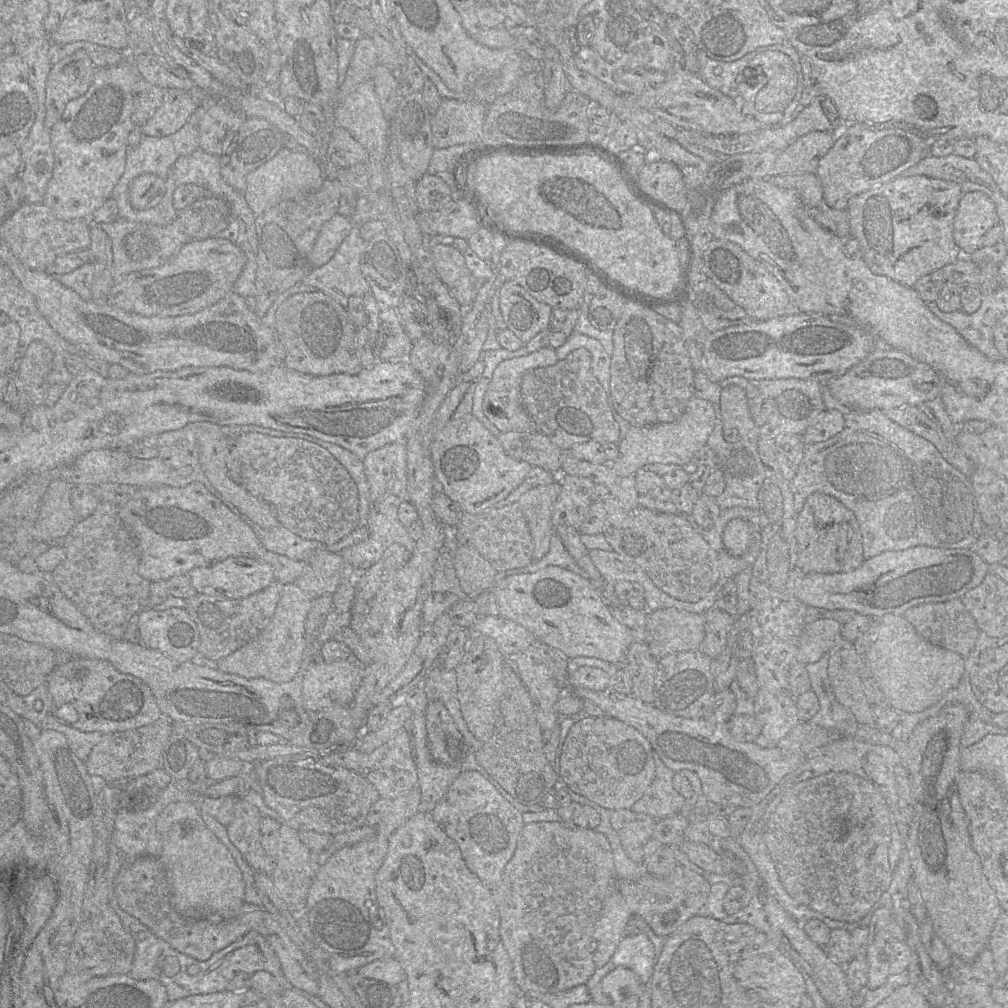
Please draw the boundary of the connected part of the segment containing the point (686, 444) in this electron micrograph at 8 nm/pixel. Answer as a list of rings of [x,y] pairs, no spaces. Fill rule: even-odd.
[[[693,396],[684,413],[674,422],[657,423],[650,426],[630,427],[619,443],[619,457],[610,463],[613,471],[621,477],[634,476],[646,464],[688,464],[695,453],[707,444],[709,435],[716,423],[714,406],[711,402]]]

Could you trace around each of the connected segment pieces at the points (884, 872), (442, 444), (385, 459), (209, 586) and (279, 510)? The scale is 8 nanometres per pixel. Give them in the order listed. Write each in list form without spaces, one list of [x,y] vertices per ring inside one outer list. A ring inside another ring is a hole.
[[[829,772],[815,778],[807,779],[784,791],[782,795],[781,802],[768,821],[765,842],[784,888],[796,901],[821,913],[827,918],[842,922],[857,922],[873,908],[883,893],[888,891],[893,878],[894,869],[889,862],[892,814],[885,796],[880,788],[870,779],[862,778],[848,772]]]
[[[471,413],[444,426],[435,435],[429,451],[434,478],[441,484],[442,492],[468,514],[479,514],[505,499],[533,467],[507,455],[499,439]]]
[[[397,441],[368,453],[362,460],[369,487],[370,508],[367,520],[367,537],[360,543],[343,549],[338,553],[346,562],[362,569],[368,569],[378,562],[385,549],[393,543],[405,547],[409,554],[416,541],[408,534],[406,527],[398,518],[398,509],[407,500],[407,445]]]
[[[231,556],[207,567],[195,567],[187,574],[196,593],[228,599],[241,599],[254,594],[274,580],[274,571],[270,564],[249,556]]]
[[[249,432],[232,441],[226,467],[236,483],[272,506],[282,527],[304,539],[331,545],[357,526],[356,484],[348,471],[318,444]]]

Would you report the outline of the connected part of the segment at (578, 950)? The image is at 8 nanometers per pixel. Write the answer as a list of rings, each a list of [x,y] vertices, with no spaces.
[[[532,822],[523,826],[513,856],[505,866],[500,884],[491,892],[500,914],[500,936],[512,961],[515,982],[522,991],[560,993],[587,983],[596,970],[592,955],[592,937],[596,922],[616,879],[612,849],[604,834],[591,828],[571,828],[560,822]]]

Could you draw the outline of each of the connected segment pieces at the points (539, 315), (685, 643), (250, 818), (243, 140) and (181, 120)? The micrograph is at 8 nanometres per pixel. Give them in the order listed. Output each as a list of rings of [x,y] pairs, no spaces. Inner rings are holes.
[[[505,281],[499,290],[499,301],[506,328],[524,344],[542,330],[550,329],[553,308],[536,300],[518,284]]]
[[[663,608],[646,613],[645,629],[649,635],[650,652],[660,660],[674,653],[699,650],[705,637],[705,619],[702,614]]]
[[[240,795],[232,796],[238,796],[239,799],[237,803],[235,803],[233,819],[226,826],[228,838],[255,872],[271,874],[275,868],[275,863],[273,858],[266,855],[261,845],[260,823],[262,816],[254,805],[242,799]]]
[[[246,118],[230,142],[228,152],[218,156],[220,173],[231,187],[243,194],[248,174],[272,159],[283,148],[283,133],[274,124],[263,118]]]
[[[167,89],[162,103],[142,127],[143,135],[164,137],[180,130],[200,106],[182,89]]]

